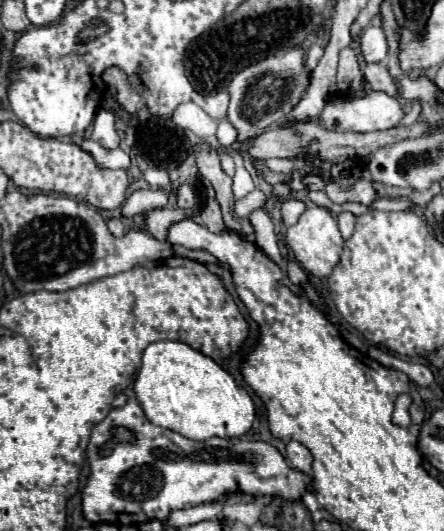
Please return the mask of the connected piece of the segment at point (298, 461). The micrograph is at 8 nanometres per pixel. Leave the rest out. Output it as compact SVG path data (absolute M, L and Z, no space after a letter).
M288 442L286 444L286 452L288 452L288 460L290 460L294 470L310 474L310 470L312 470L312 454L304 444Z

